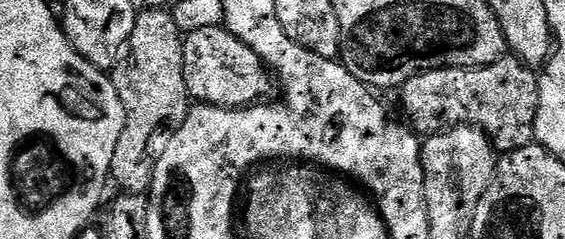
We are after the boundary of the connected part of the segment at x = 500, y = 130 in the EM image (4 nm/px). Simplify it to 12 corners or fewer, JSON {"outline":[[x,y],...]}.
{"outline":[[515,56],[421,69],[407,121],[479,126],[501,155],[533,145],[540,83]]}

